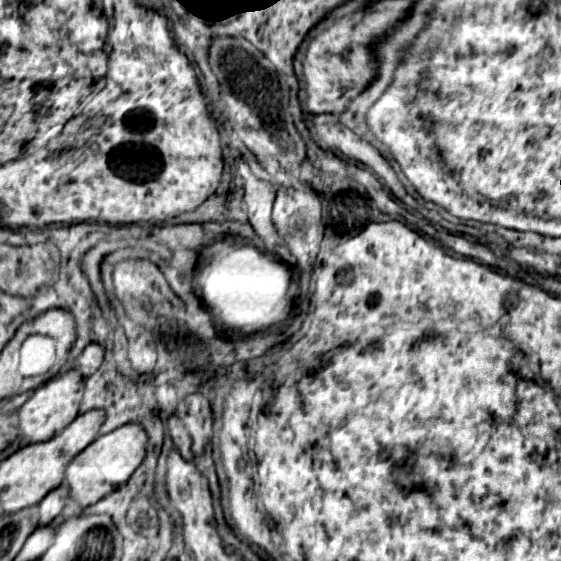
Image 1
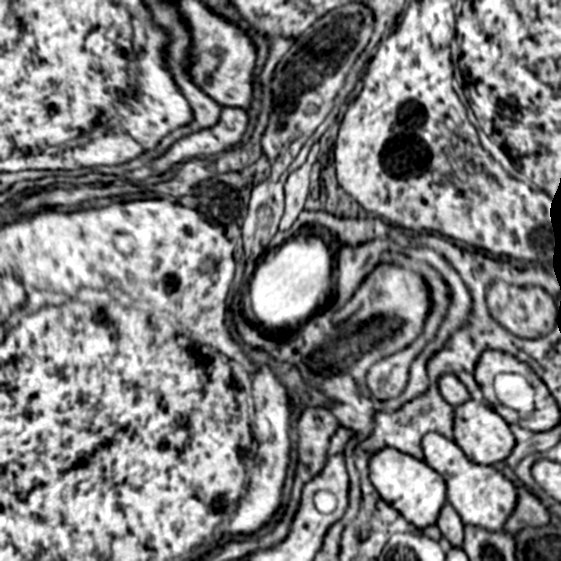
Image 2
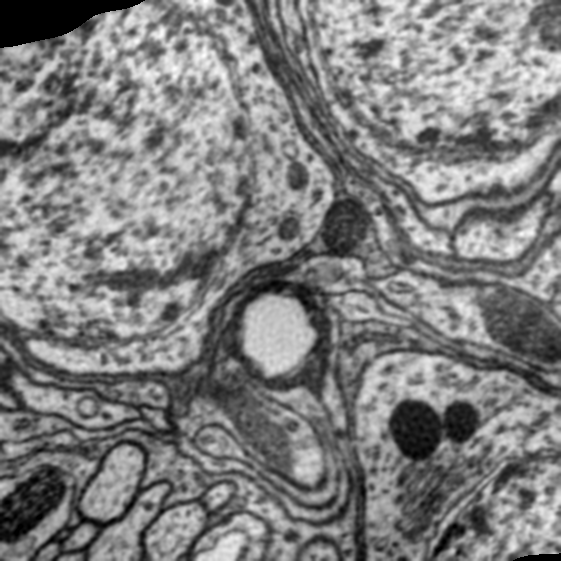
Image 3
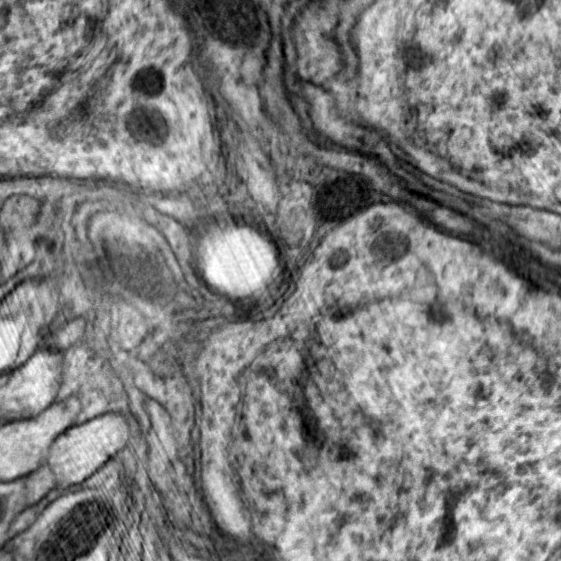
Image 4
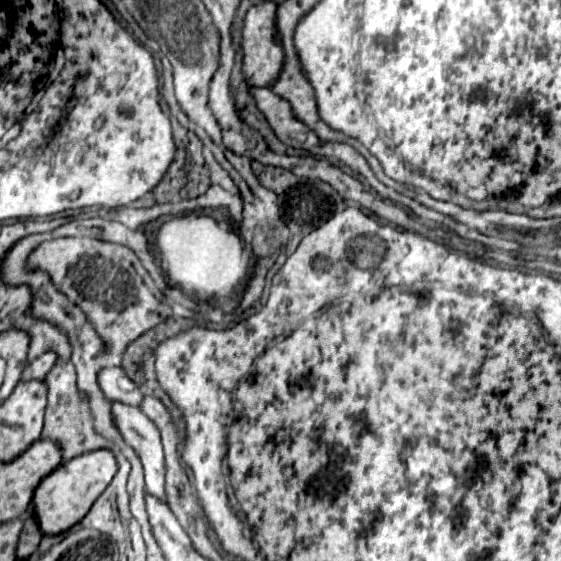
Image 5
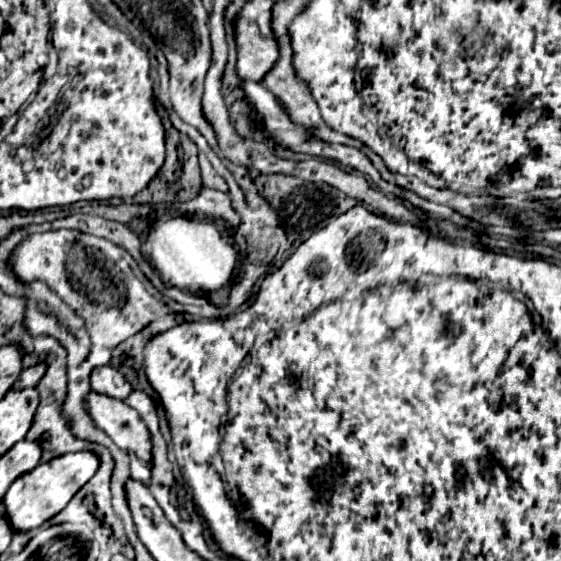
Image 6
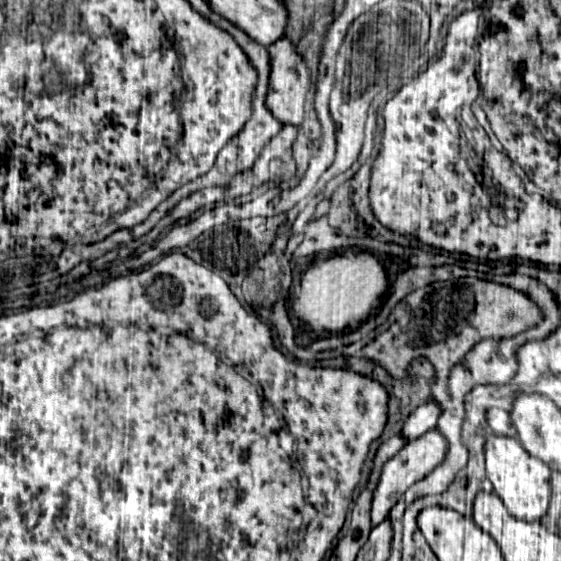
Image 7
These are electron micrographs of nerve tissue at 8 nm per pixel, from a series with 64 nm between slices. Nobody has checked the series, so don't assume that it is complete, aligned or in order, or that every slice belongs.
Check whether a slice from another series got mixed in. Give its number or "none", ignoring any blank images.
none

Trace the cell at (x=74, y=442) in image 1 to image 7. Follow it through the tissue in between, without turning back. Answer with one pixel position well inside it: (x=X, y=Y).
(x=526, y=547)

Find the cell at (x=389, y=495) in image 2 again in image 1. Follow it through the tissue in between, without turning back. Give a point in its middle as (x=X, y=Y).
(x=108, y=462)

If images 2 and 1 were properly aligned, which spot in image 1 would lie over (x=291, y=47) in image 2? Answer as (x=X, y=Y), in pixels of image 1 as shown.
(x=266, y=61)

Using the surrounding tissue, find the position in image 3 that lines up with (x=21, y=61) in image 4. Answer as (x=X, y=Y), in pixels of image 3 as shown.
(x=493, y=549)

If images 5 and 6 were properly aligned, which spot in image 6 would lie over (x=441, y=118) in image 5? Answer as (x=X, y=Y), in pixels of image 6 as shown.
(x=442, y=115)

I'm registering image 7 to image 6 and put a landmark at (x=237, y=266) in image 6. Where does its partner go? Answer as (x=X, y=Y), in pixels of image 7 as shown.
(x=283, y=308)

